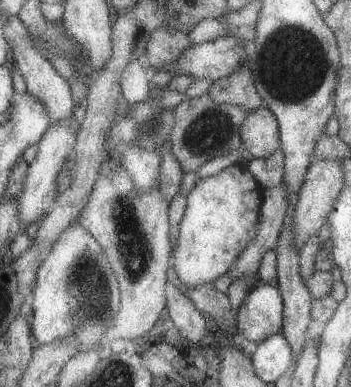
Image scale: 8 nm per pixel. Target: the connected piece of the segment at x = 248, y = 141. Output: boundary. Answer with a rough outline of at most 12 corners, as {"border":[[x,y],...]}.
{"border":[[266,106],[240,126],[244,152],[268,158],[280,146],[278,124]]}

